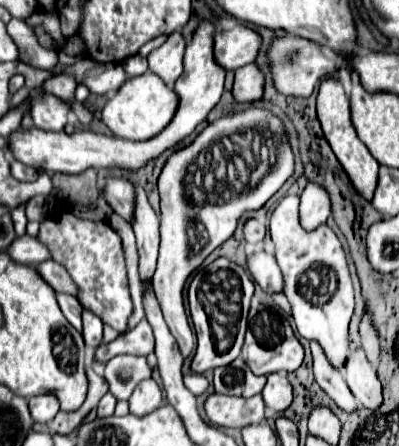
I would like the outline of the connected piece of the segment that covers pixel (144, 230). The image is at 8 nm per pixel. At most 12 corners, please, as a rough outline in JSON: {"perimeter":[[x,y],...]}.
{"perimeter":[[142,187],[138,205],[134,233],[138,243],[140,283],[152,283],[158,259],[158,217]]}

